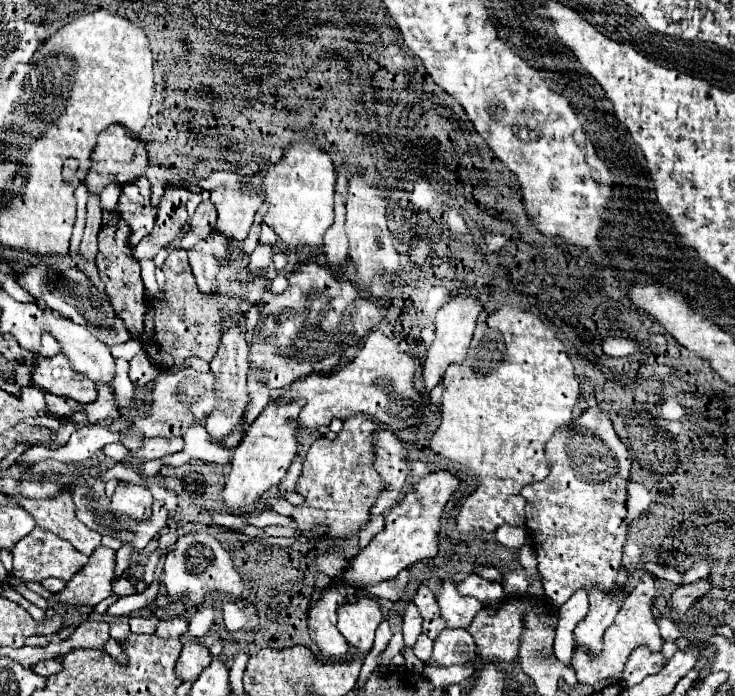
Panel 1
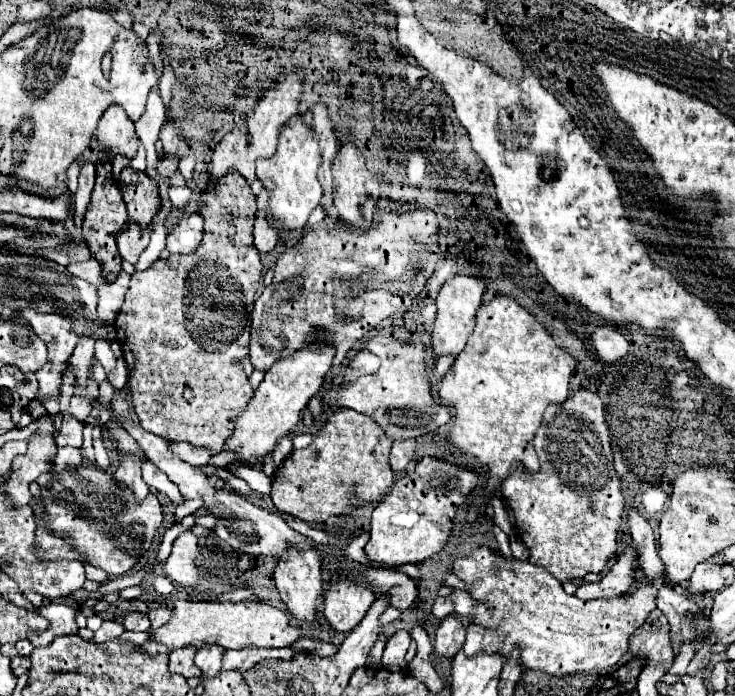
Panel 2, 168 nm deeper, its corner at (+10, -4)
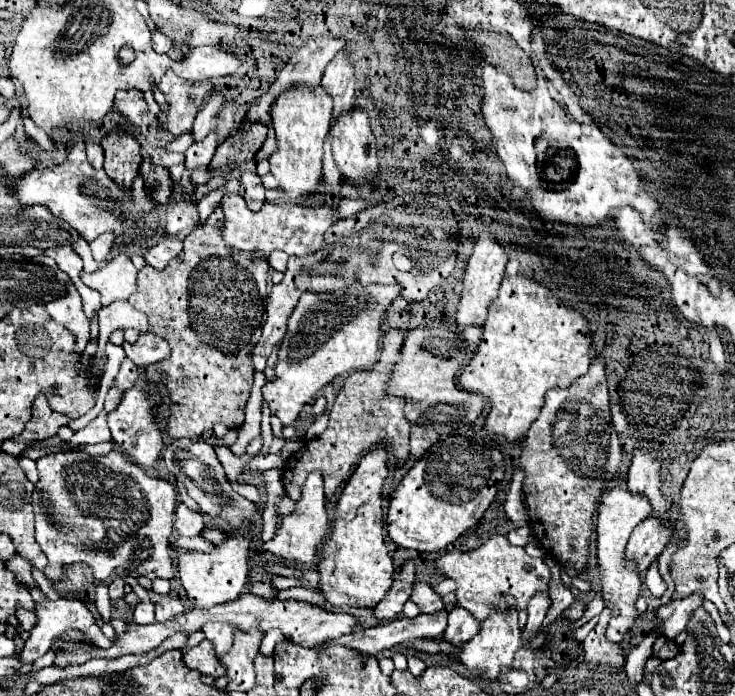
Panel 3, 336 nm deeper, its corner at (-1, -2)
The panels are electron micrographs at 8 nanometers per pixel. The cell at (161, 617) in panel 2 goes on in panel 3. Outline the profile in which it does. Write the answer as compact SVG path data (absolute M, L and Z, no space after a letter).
M169 596L155 600L155 620L159 620L159 622L171 620L173 616L181 614L183 610L185 610L185 606L183 606L181 600L175 600L175 598L169 598Z

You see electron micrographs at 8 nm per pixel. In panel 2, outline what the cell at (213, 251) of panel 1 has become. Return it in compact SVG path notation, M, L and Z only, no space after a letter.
M192 214L188 218L182 218L172 232L168 234L168 250L170 254L184 254L190 256L196 252L196 248L202 242L204 234L204 220L200 214Z

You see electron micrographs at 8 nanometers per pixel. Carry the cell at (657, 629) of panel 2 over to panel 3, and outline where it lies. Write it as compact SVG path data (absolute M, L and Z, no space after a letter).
M695 592L683 600L673 600L667 606L659 608L659 616L663 618L663 636L667 638L675 638L679 632L685 630L689 618L693 616L693 612L703 604L703 594Z

